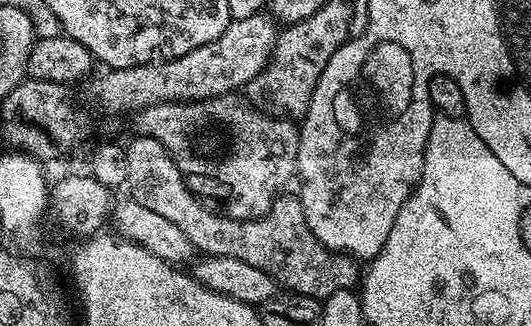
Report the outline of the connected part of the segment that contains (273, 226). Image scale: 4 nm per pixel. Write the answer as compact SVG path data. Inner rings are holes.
M142 136L132 137L125 149L129 162L127 186L130 197L137 204L145 204L153 212L165 216L165 220L177 224L185 236L195 245L196 251L217 256L233 256L269 272L284 291L304 294L320 300L333 296L333 292L355 290L361 282L361 266L350 254L338 254L327 250L313 236L303 219L303 206L298 197L283 196L271 207L264 218L229 218L214 214L191 189L188 179L177 168L167 149L157 140Z

